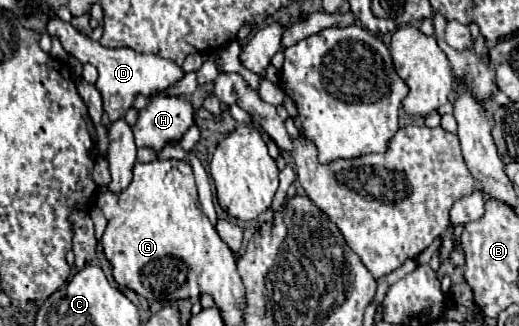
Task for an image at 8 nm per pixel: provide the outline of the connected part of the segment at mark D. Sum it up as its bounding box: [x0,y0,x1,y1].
[48,18,186,122]

